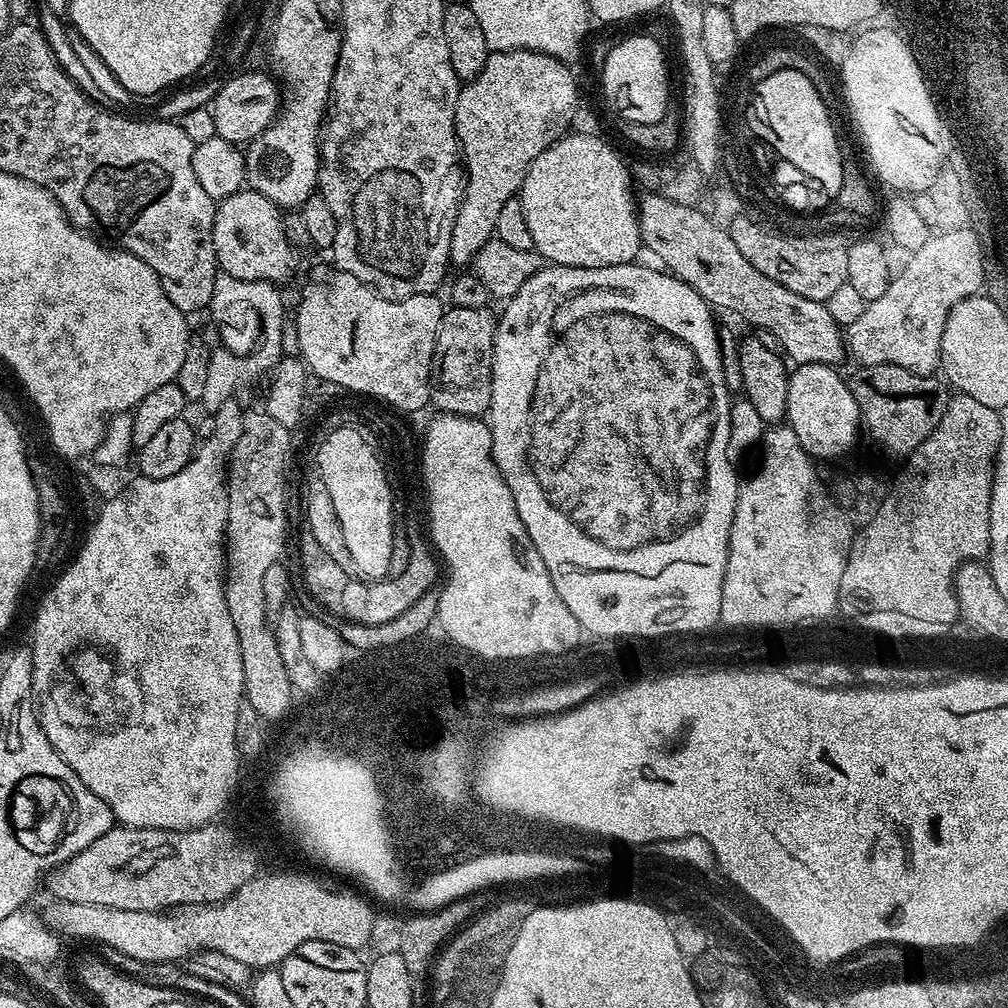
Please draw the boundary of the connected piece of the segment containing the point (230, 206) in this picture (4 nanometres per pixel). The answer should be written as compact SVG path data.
M241 190L219 201L212 233L220 272L246 281L267 280L277 286L296 272L298 252L286 238L286 230L282 230L281 209L262 194Z

